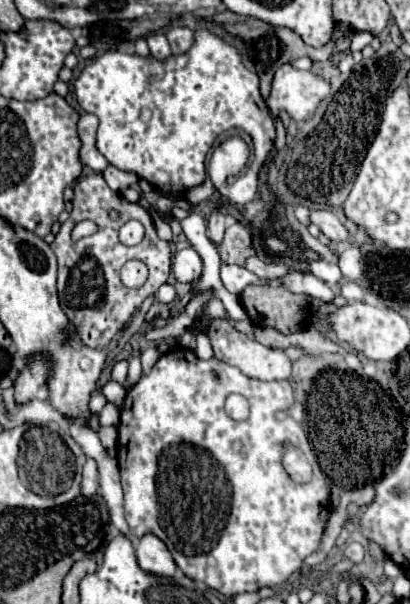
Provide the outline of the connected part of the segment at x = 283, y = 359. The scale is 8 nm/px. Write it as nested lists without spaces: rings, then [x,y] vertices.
[[[216,319],[210,325],[210,339],[214,347],[214,357],[238,367],[246,377],[260,379],[260,381],[276,381],[276,379],[290,379],[290,363],[282,349],[270,349],[260,345],[258,341],[248,339],[244,333],[238,333],[228,321]]]

